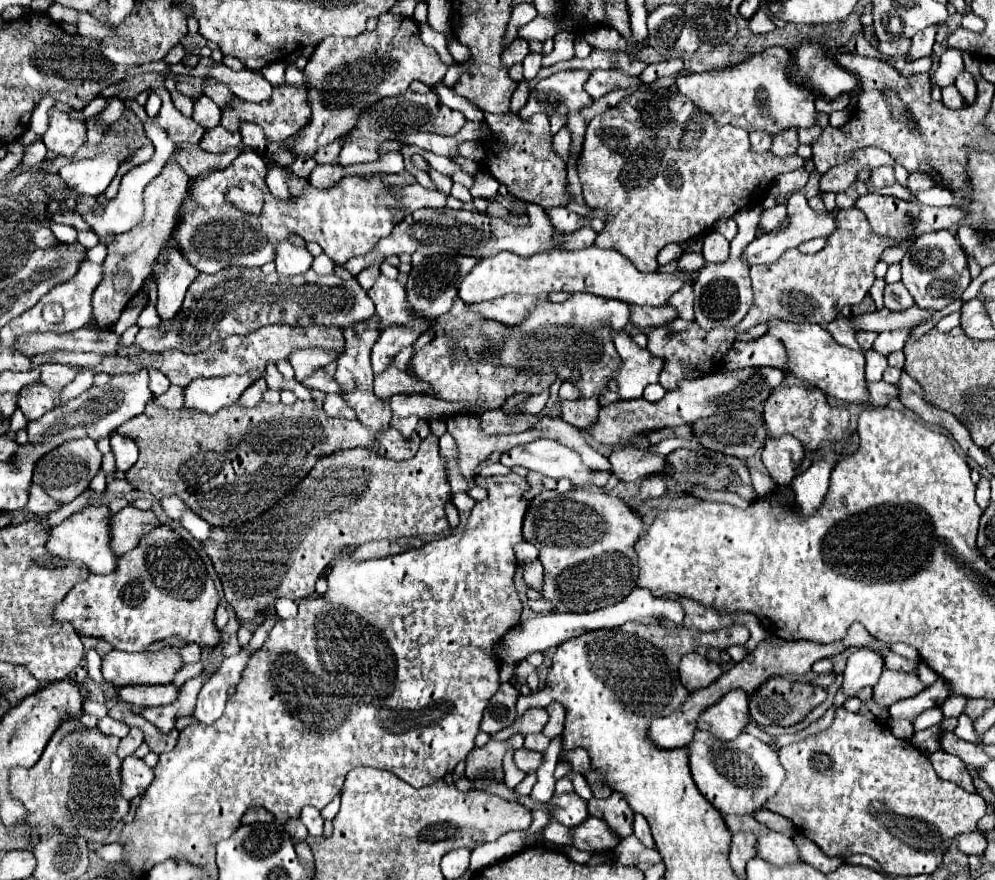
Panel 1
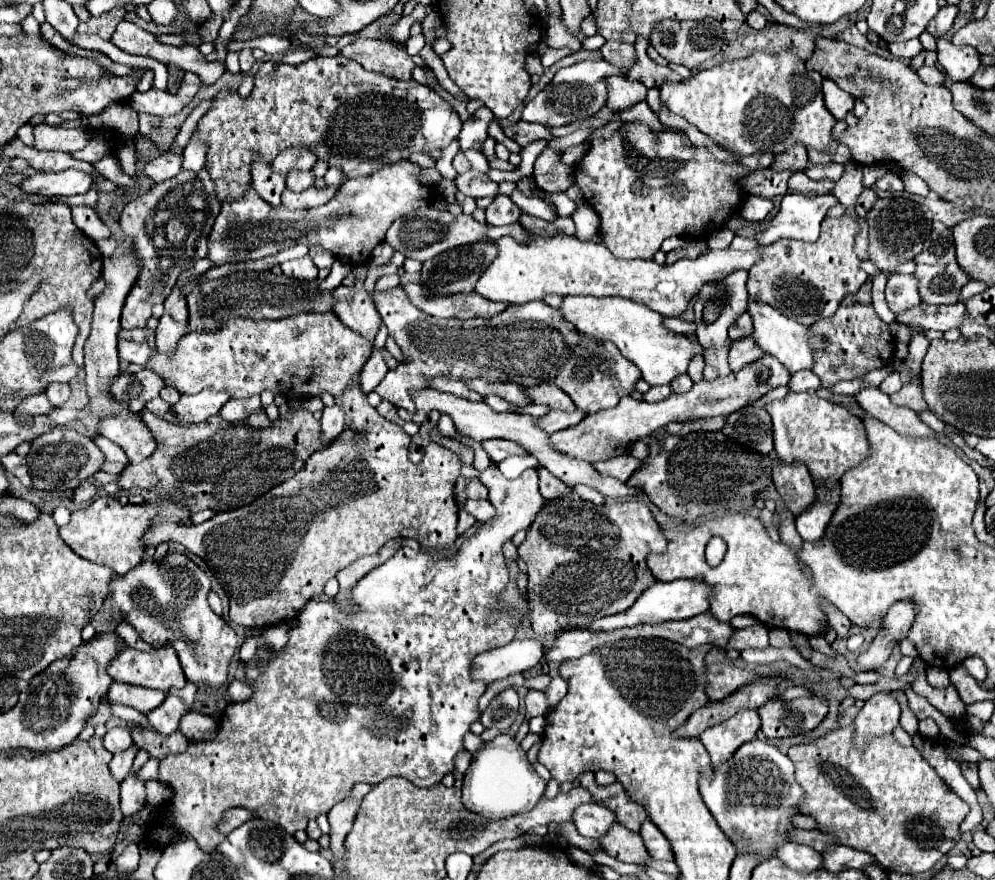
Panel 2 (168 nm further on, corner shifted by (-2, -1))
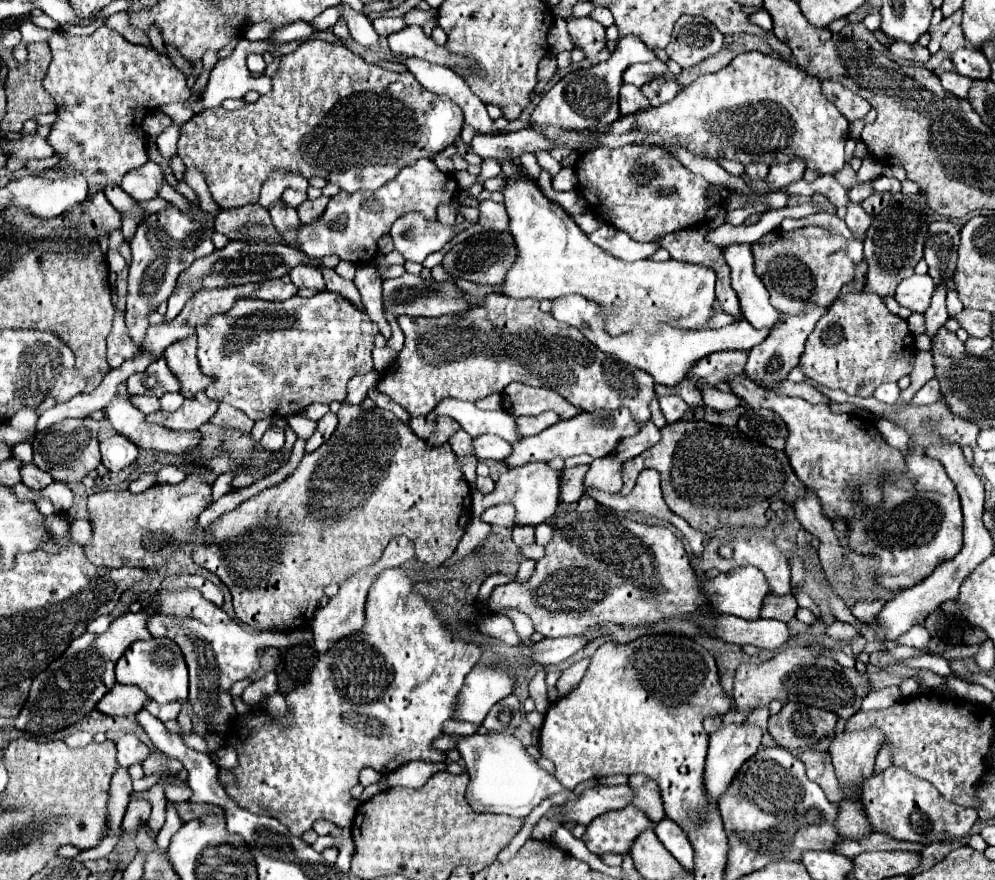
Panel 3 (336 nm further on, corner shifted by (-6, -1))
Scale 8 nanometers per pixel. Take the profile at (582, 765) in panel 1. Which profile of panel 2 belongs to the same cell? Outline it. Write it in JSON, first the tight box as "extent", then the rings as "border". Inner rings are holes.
{"extent":[575,772,648,832],"border":[[[584,772],[575,780],[575,786],[588,788],[594,796],[594,800],[598,804],[604,804],[606,808],[610,808],[616,816],[618,822],[624,824],[628,830],[638,832],[642,822],[648,820],[648,814],[644,812],[642,804],[636,804],[636,800],[632,800],[626,790],[624,790],[620,782],[615,782],[607,787],[601,787],[596,784],[593,772]]]}

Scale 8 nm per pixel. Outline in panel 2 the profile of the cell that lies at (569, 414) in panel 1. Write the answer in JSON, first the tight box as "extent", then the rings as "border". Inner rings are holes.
{"extent":[538,410,584,434],"border":[[[550,410],[546,416],[538,418],[540,420],[540,428],[544,428],[544,432],[552,434],[564,428],[570,428],[574,424],[578,424],[584,418],[584,412],[576,410],[576,412],[564,412],[564,410]]]}

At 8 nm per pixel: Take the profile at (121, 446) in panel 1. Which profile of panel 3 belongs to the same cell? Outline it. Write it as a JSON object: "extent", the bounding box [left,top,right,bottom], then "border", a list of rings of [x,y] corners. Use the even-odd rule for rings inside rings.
{"extent":[104,392,200,454],"border":[[[118,392],[114,396],[114,400],[104,408],[106,420],[112,426],[112,430],[116,430],[116,434],[128,438],[132,444],[136,444],[140,450],[156,450],[156,452],[170,452],[170,454],[182,454],[188,448],[194,448],[200,440],[200,432],[192,430],[192,432],[176,432],[176,430],[168,430],[162,428],[158,424],[148,424],[144,412],[140,412],[136,406],[132,406],[132,402],[128,400],[128,396],[124,392]]]}

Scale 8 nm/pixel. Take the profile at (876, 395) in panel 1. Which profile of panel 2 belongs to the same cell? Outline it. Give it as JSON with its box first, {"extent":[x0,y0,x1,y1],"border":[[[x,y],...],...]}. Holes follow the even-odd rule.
{"extent":[890,384,926,412],"border":[[[908,384],[908,386],[902,386],[900,392],[892,394],[890,400],[898,406],[908,406],[916,412],[922,412],[926,410],[926,402],[922,398],[922,386],[920,384]]]}

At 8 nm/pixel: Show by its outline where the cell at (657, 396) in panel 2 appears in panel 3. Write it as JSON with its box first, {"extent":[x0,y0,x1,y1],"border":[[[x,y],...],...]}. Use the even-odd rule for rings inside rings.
{"extent":[658,392,690,422],"border":[[[676,392],[660,396],[658,402],[660,402],[660,408],[662,408],[662,414],[664,414],[666,422],[678,422],[682,418],[682,414],[686,410],[690,410],[690,406]]]}

